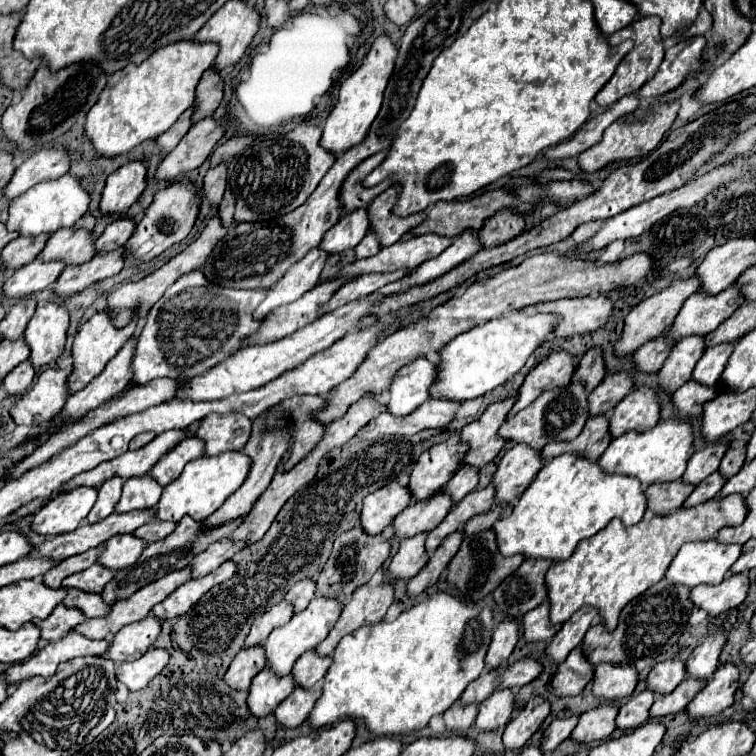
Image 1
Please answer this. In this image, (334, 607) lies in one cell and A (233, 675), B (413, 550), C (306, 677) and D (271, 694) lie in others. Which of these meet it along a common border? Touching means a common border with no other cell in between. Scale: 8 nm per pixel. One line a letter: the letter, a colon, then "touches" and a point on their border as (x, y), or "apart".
A: touches (265, 652)
B: apart
C: touches (299, 657)
D: touches (275, 671)

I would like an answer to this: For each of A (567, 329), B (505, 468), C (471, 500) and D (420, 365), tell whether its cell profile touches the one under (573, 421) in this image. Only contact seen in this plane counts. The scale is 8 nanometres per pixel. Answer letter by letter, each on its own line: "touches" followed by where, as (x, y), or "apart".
A: apart
B: touches (528, 445)
C: apart
D: apart

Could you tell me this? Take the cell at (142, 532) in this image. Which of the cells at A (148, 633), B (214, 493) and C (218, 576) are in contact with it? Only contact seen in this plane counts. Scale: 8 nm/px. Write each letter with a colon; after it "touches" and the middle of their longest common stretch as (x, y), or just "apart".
A: apart
B: touches (166, 520)
C: apart

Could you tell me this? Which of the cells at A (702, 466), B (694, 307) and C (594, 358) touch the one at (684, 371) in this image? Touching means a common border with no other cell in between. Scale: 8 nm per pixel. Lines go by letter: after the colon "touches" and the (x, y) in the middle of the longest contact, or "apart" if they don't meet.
A: apart
B: touches (691, 334)
C: apart

